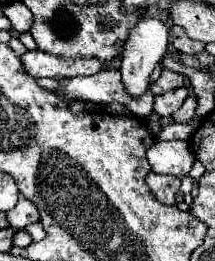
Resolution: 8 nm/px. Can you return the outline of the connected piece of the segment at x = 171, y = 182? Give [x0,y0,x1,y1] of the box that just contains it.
[145,172,181,206]

